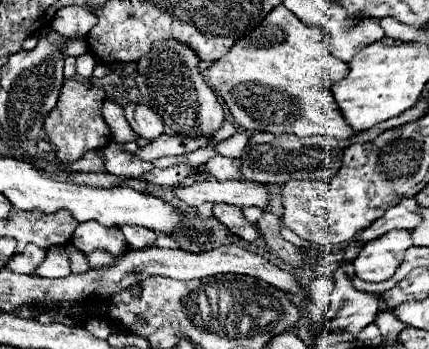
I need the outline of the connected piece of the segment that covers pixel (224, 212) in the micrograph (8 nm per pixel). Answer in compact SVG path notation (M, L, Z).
M214 204L214 216L216 216L224 226L228 226L234 234L242 236L242 238L248 240L248 242L254 242L254 240L260 236L260 232L256 230L256 226L244 218L242 208L238 208L238 206Z

